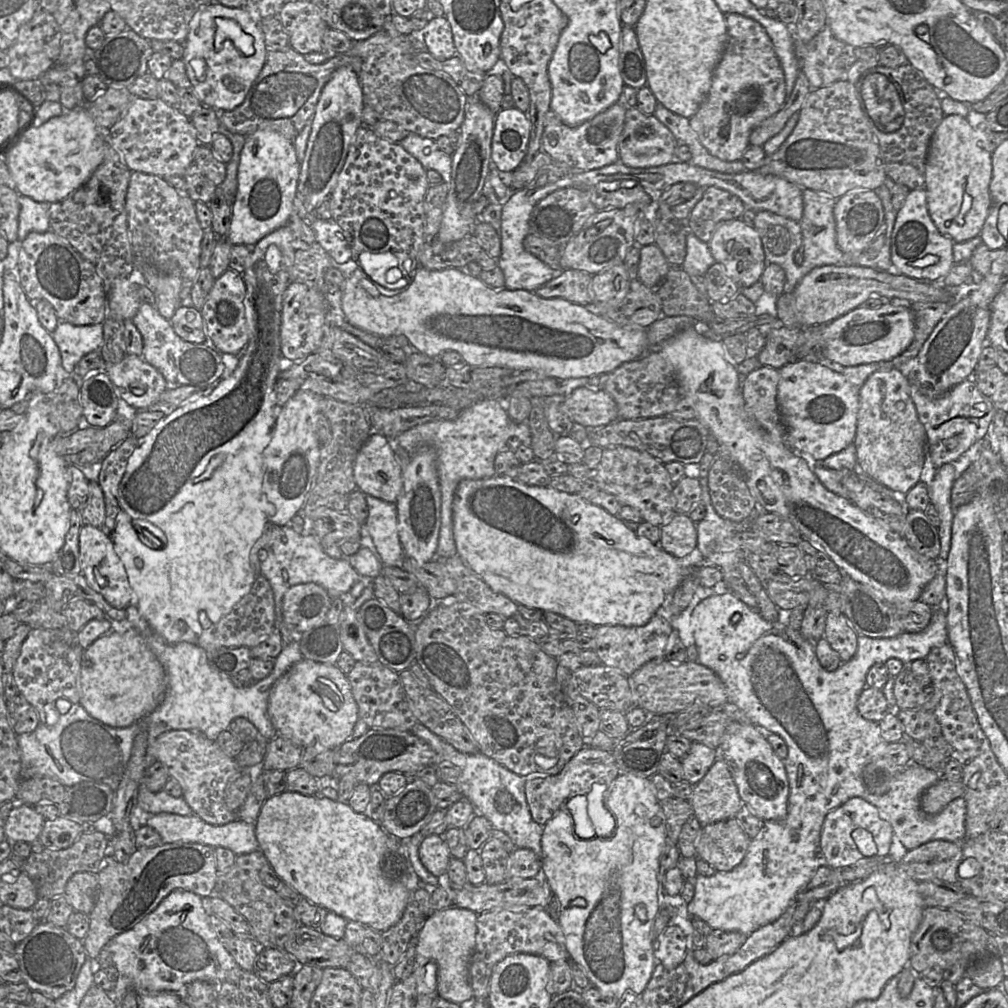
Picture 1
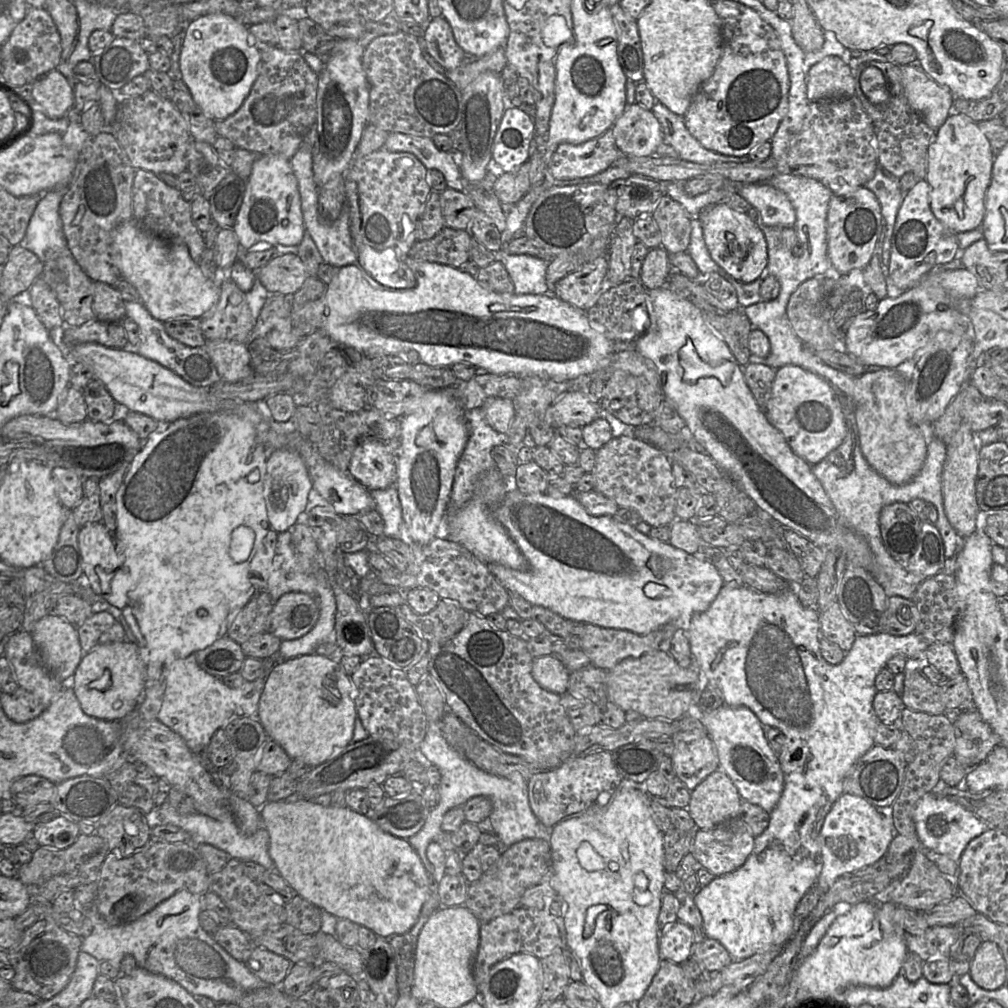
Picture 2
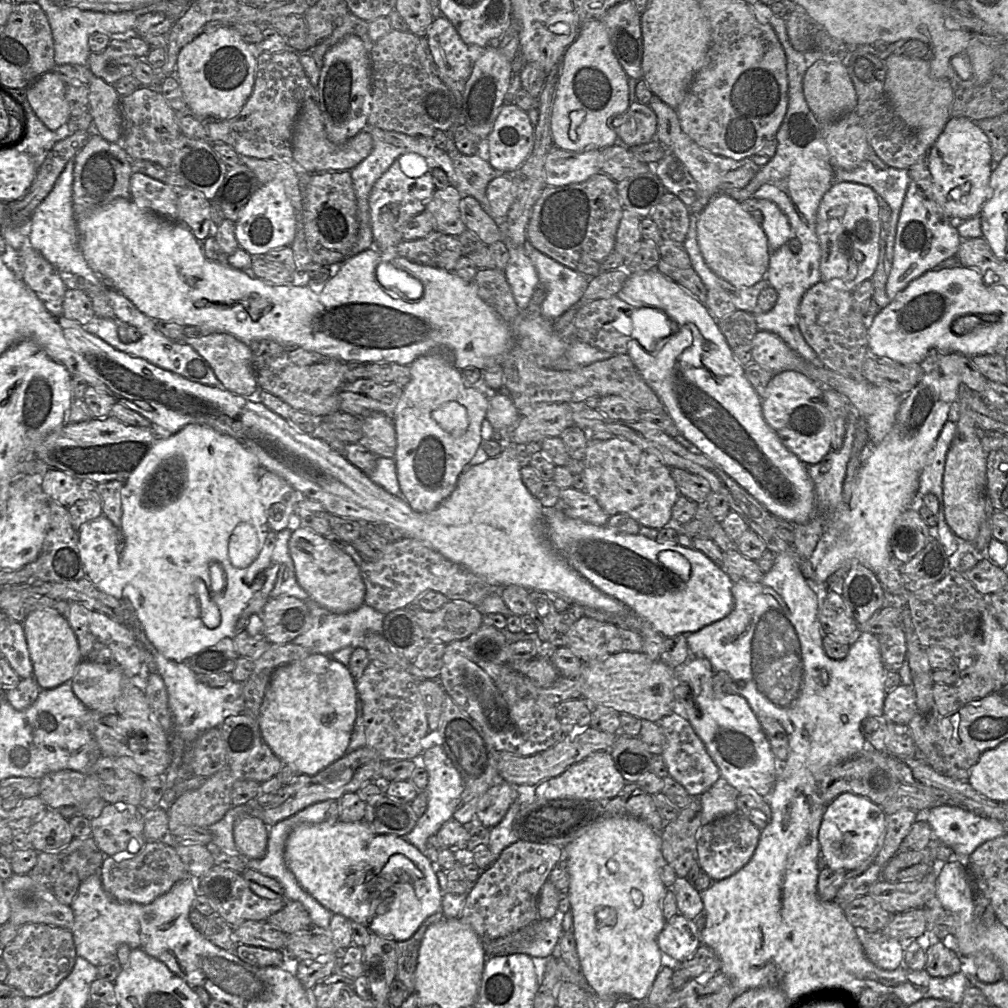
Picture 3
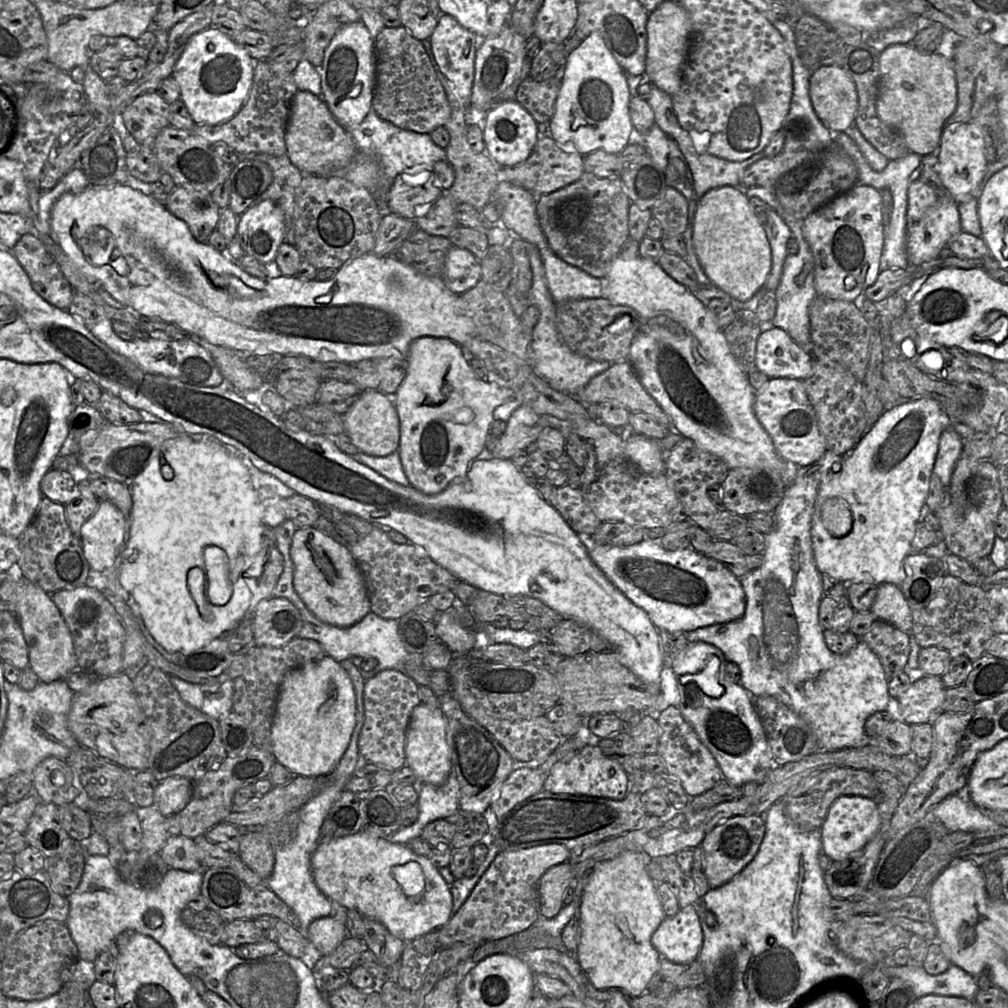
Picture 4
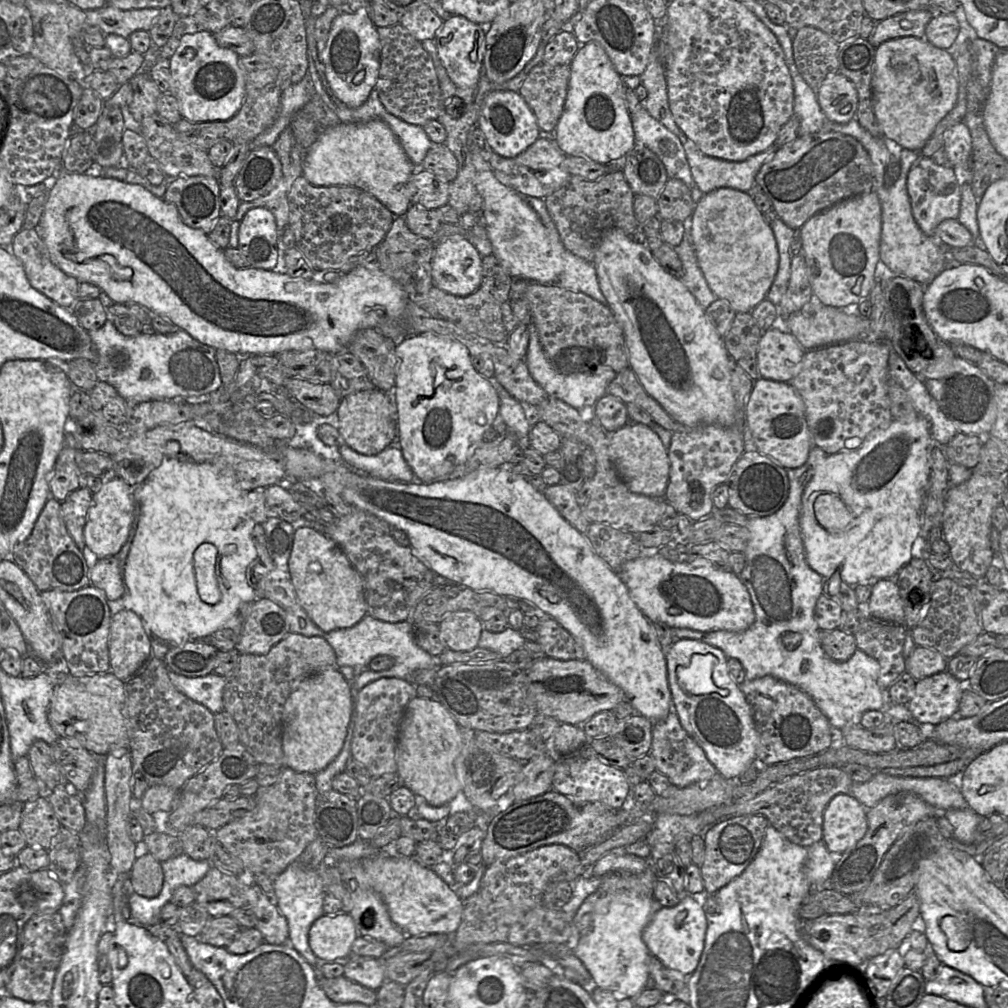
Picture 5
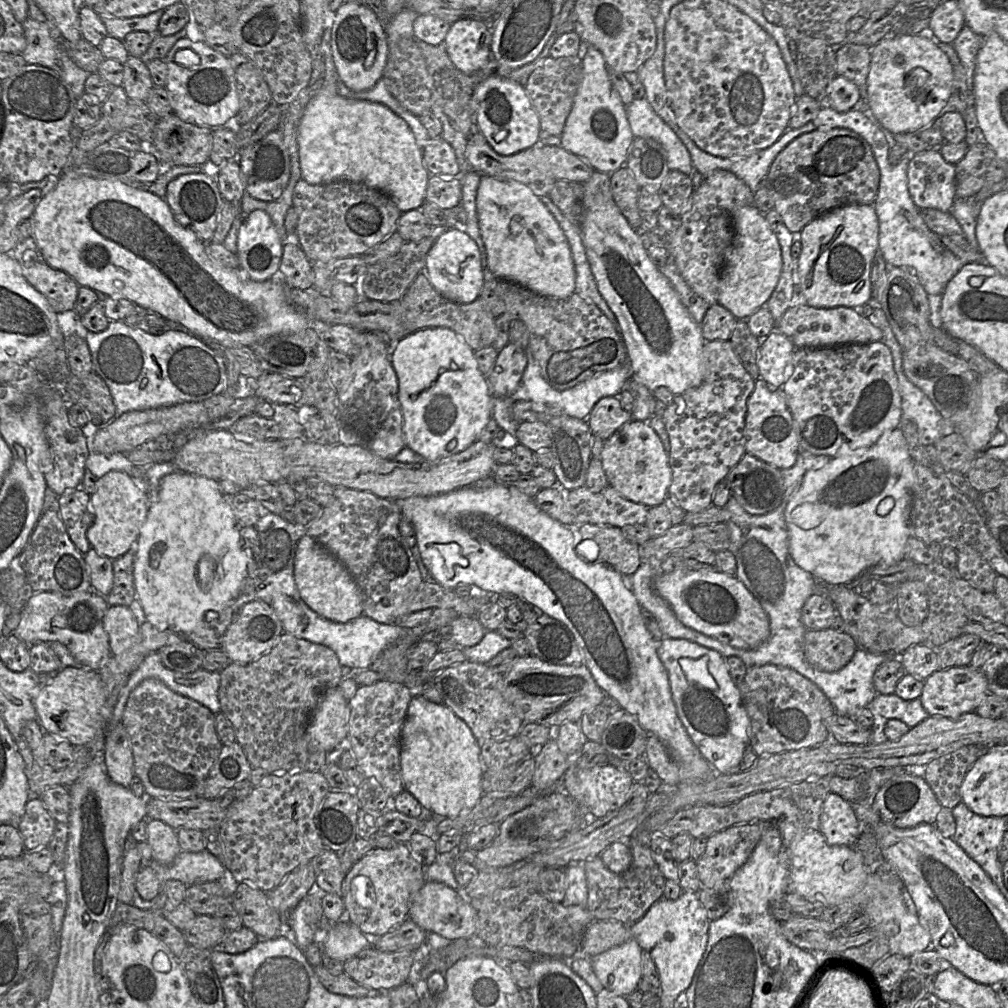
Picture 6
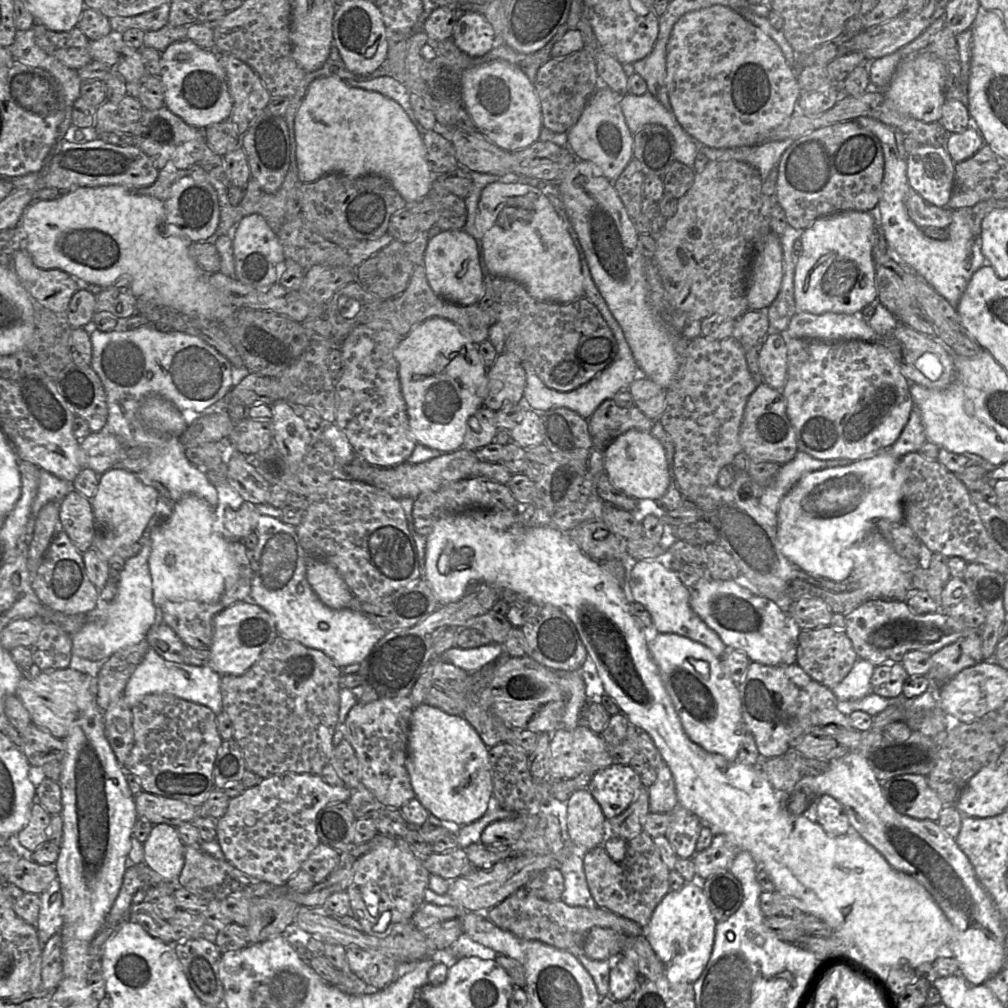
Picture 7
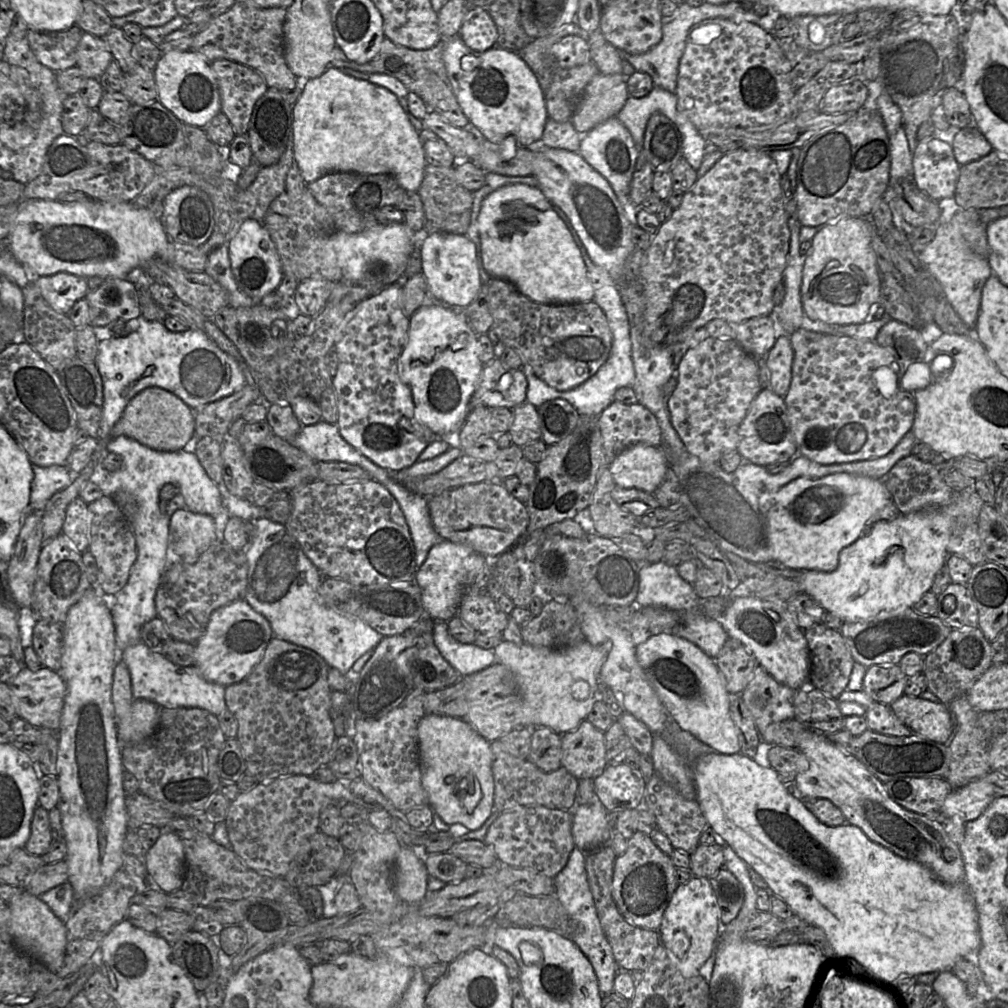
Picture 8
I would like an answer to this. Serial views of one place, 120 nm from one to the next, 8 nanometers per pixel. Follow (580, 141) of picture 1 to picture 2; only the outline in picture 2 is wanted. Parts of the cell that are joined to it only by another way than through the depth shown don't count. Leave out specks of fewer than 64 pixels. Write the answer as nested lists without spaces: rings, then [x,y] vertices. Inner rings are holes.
[[[612,128],[581,144],[561,143],[552,154],[548,175],[557,181],[591,177],[611,167],[619,152]]]

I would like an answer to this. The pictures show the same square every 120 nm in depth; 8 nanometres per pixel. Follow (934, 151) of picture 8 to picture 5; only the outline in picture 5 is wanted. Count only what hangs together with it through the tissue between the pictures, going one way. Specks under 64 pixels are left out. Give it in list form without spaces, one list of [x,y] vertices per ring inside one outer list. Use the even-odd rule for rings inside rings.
[[[920,157],[908,173],[907,191],[913,217],[924,234],[935,237],[939,223],[946,219],[957,219],[960,211],[960,185],[957,172],[951,166],[938,165],[931,157]]]

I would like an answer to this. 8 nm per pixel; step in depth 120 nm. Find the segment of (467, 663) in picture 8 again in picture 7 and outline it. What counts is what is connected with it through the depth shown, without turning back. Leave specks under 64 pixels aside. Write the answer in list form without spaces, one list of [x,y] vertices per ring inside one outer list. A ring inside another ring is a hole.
[[[492,642],[470,649],[453,647],[446,650],[439,659],[446,660],[468,673],[473,673],[497,661],[503,654],[503,646]]]

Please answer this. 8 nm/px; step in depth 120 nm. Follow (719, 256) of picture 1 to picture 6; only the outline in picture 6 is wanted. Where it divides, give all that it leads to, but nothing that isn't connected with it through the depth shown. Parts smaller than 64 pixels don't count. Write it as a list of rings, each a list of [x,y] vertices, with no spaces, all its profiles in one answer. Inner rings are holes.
[[[755,205],[738,209],[733,217],[734,236],[720,269],[718,303],[729,310],[738,319],[746,320],[757,309],[766,306],[773,293],[782,270],[781,248],[764,214]]]

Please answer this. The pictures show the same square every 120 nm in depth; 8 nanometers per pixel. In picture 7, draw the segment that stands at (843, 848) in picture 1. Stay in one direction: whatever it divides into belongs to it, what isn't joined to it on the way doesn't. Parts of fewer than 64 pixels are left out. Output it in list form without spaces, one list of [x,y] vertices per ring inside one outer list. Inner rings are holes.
[[[822,795],[817,799],[817,823],[831,836],[848,833],[850,822],[842,805],[832,796]]]

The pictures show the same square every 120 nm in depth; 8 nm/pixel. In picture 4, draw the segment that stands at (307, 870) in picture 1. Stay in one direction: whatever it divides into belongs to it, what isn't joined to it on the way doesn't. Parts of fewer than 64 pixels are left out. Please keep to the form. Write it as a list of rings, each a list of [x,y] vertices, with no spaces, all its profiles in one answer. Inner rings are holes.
[[[363,831],[334,837],[328,842],[319,842],[311,855],[311,869],[315,883],[329,899],[379,921],[404,942],[439,930],[452,917],[450,886],[429,857],[415,854],[406,844],[392,843]],[[409,861],[417,862],[424,874],[425,887],[419,902],[410,899],[391,872],[393,866]]]

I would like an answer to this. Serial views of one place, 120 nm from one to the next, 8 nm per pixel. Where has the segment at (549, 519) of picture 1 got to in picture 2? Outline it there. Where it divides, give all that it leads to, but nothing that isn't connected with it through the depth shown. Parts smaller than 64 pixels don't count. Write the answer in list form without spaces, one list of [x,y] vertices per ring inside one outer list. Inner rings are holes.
[[[514,484],[509,485],[508,491],[497,502],[490,504],[493,517],[505,528],[519,550],[525,557],[526,567],[521,570],[509,568],[501,564],[490,563],[489,571],[508,590],[509,593],[517,593],[532,605],[539,605],[559,614],[564,619],[570,619],[581,623],[590,623],[603,628],[628,630],[638,635],[645,635],[671,621],[681,621],[686,625],[697,613],[706,611],[724,586],[724,581],[715,566],[708,560],[698,555],[691,555],[675,548],[669,542],[654,540],[637,531],[635,527],[619,522],[614,516],[592,516],[575,497],[575,493],[556,497],[548,493],[527,494],[521,492]]]

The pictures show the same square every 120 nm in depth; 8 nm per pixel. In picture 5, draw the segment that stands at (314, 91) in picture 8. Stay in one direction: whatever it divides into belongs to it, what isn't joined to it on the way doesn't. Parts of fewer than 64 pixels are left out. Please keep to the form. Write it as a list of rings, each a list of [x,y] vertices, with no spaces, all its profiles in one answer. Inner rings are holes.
[[[370,120],[367,122],[350,122],[340,123],[334,126],[325,128],[319,135],[317,140],[305,151],[303,158],[303,175],[314,186],[354,186],[360,188],[375,198],[377,198],[388,210],[390,210],[394,216],[404,216],[412,204],[412,197],[415,194],[415,186],[412,183],[412,174],[416,167],[412,164],[405,151],[403,150],[400,142],[391,128],[381,120]]]

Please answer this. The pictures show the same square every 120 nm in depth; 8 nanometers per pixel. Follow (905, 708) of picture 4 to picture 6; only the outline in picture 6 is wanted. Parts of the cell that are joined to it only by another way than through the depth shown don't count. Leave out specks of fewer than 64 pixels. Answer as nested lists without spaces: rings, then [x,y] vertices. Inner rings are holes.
[[[968,665],[939,669],[932,673],[924,680],[919,699],[929,716],[937,715],[957,719],[962,715],[974,712],[988,694],[987,680],[981,670]]]

